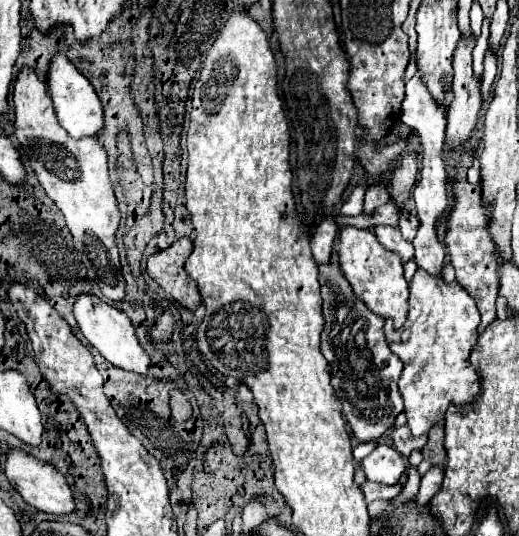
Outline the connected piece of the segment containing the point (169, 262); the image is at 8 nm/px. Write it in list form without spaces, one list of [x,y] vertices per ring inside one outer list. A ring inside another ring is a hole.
[[[188,237],[178,239],[168,249],[162,249],[148,257],[146,273],[162,287],[168,295],[172,295],[180,305],[190,311],[202,303],[196,283],[184,273],[184,261],[192,253],[192,241]],[[152,261],[152,263],[150,263]]]

